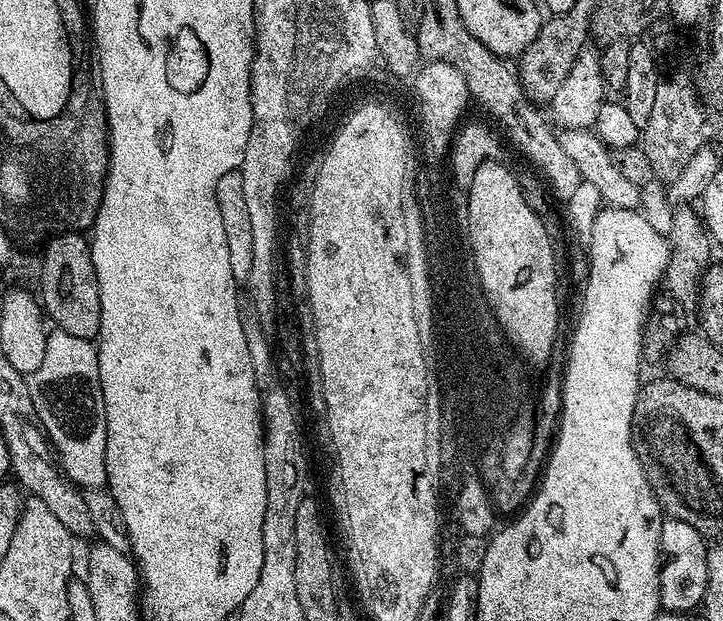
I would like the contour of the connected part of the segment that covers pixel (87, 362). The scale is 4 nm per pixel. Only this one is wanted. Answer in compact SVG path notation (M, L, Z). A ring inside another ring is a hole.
M49 331L46 358L27 377L36 419L48 437L61 469L84 490L104 488L106 478L106 410L98 374L97 345L61 331Z

